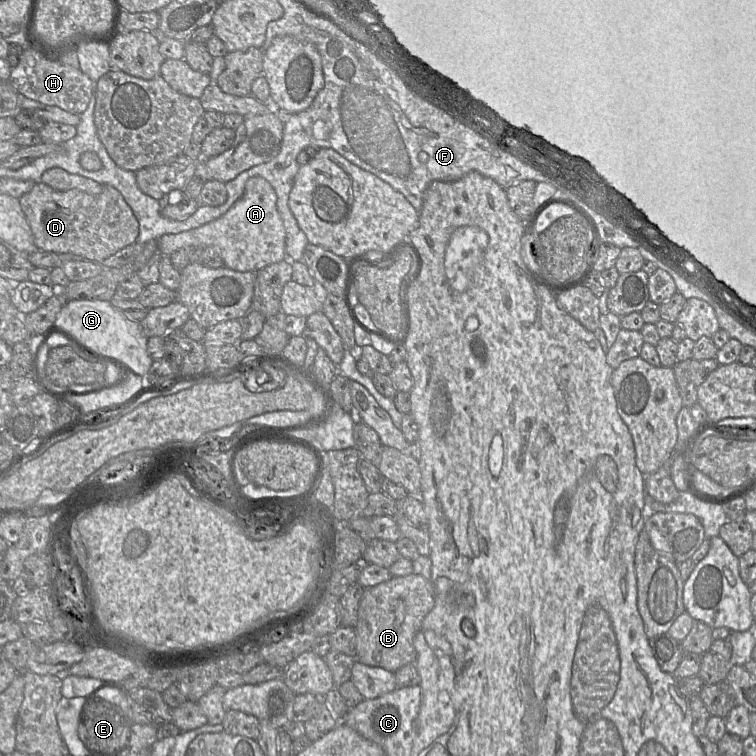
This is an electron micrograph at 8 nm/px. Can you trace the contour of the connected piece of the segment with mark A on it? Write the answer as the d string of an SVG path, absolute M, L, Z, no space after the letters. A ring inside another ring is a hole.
M261 176L249 178L241 198L219 218L194 229L162 235L156 242L162 256L170 256L181 248L215 247L225 267L238 272L258 272L287 258L286 230L277 209L277 194L270 182Z

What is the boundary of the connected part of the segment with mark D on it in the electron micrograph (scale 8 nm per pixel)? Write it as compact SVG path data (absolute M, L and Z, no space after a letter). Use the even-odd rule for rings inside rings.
M43 182L19 198L20 207L31 228L38 250L72 253L100 263L120 249L136 242L139 223L120 192L102 185L102 192L91 195L72 189L57 191Z

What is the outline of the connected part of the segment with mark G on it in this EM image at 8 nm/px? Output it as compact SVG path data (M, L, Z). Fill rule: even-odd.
M66 301L51 328L65 332L86 348L108 358L113 365L122 366L144 378L153 363L147 352L148 337L143 333L139 322L128 318L113 307L110 301Z

